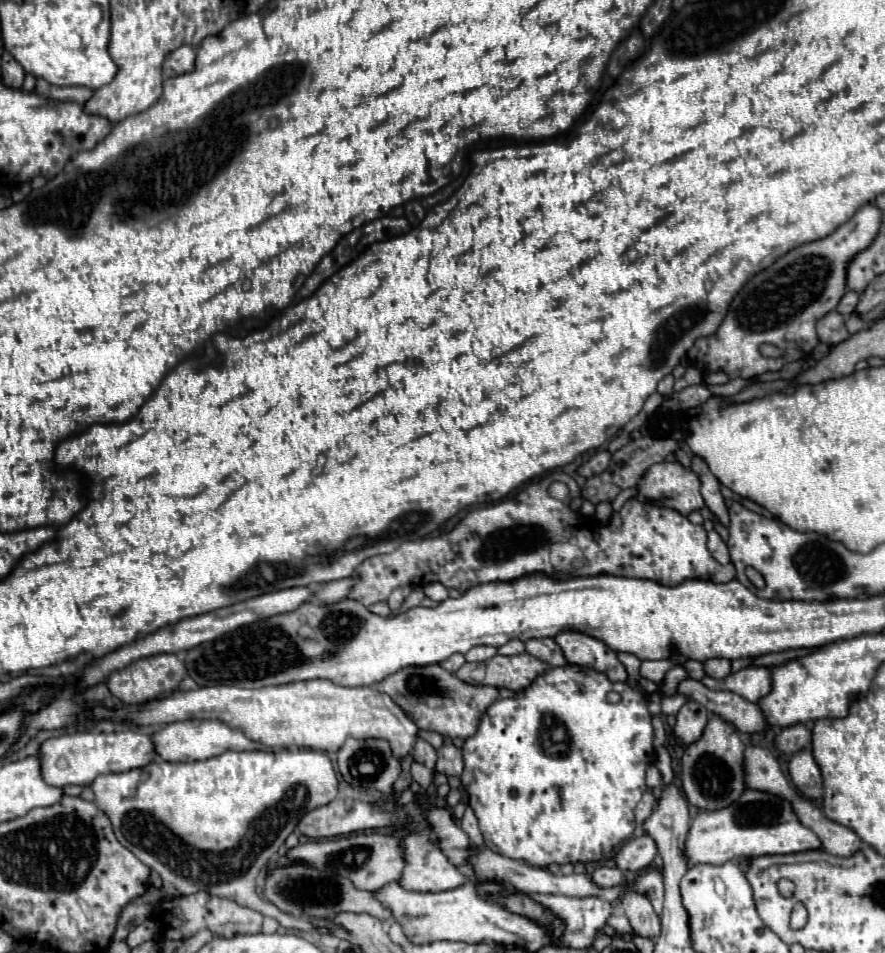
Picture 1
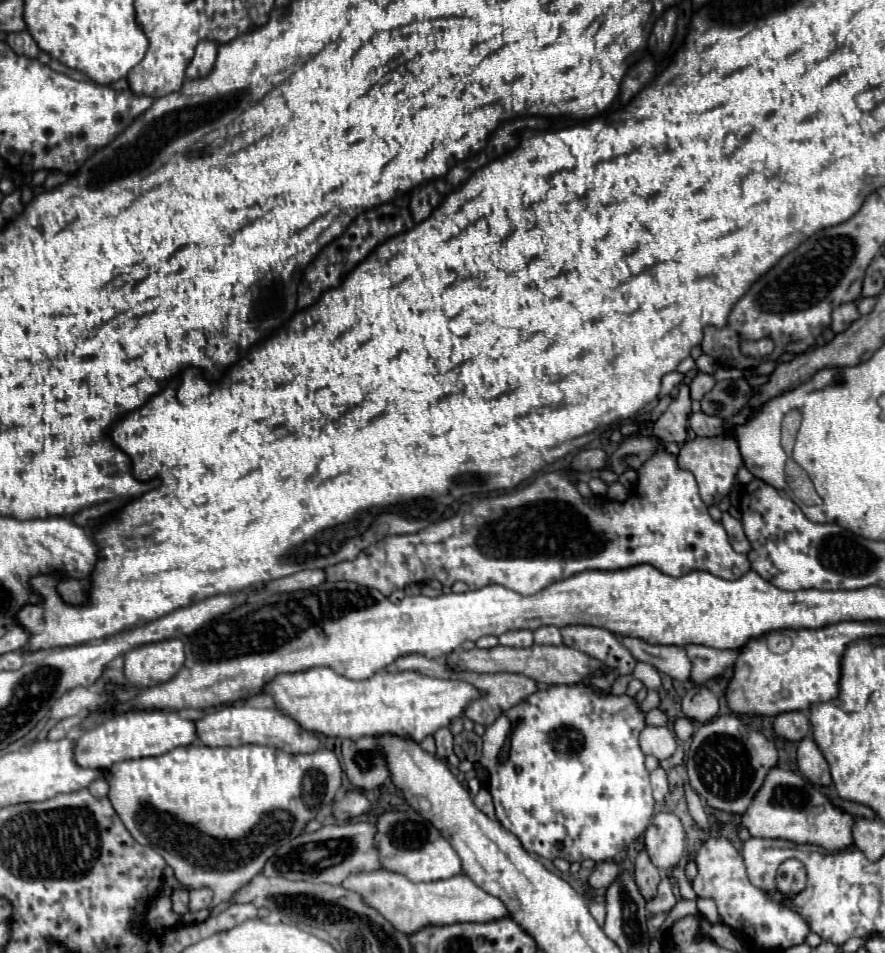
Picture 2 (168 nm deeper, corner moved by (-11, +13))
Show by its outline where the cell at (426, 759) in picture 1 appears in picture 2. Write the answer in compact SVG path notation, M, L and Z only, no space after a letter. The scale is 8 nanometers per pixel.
M440 728L434 734L434 740L436 740L436 756L440 760L446 760L452 754L452 734L450 734L450 730L448 728Z

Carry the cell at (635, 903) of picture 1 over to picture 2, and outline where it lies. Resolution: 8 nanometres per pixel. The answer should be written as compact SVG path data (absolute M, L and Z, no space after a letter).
M644 850L636 858L634 878L636 878L636 884L640 888L640 894L644 894L646 900L652 900L656 896L656 890L660 884L660 870L650 862L650 858Z

